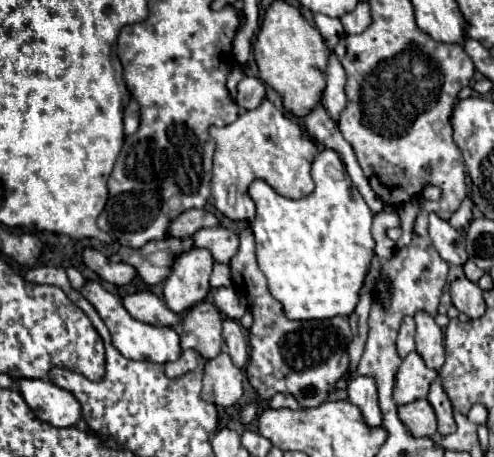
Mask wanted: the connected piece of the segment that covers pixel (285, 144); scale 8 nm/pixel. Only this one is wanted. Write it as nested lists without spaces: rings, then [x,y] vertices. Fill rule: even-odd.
[[[264,99],[256,109],[244,111],[232,125],[226,127],[210,127],[210,137],[216,141],[214,151],[214,169],[212,169],[212,197],[216,201],[218,211],[222,211],[226,217],[234,221],[248,221],[254,213],[254,201],[248,195],[248,187],[254,179],[264,179],[268,185],[272,185],[274,191],[288,199],[300,199],[314,191],[314,179],[310,175],[310,167],[320,151],[318,143],[306,135],[306,131],[290,117],[286,117],[282,111],[274,107],[272,101]]]

